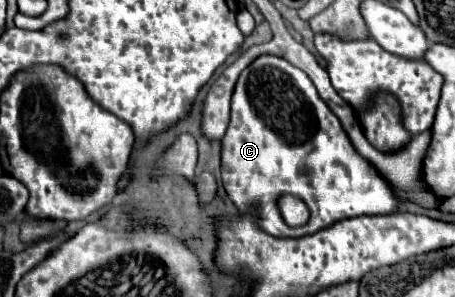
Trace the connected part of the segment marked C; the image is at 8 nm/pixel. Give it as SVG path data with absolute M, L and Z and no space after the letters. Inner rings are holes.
M275 55L257 57L239 75L231 99L231 121L225 137L221 139L221 179L235 207L241 213L255 211L259 229L273 237L313 235L341 219L359 215L387 215L405 203L397 199L387 181L381 179L381 175L363 157L359 157L359 153L355 153L339 119L319 97L311 79L301 69ZM285 193L299 197L309 207L311 217L303 227L293 229L283 223L277 209L277 199Z

